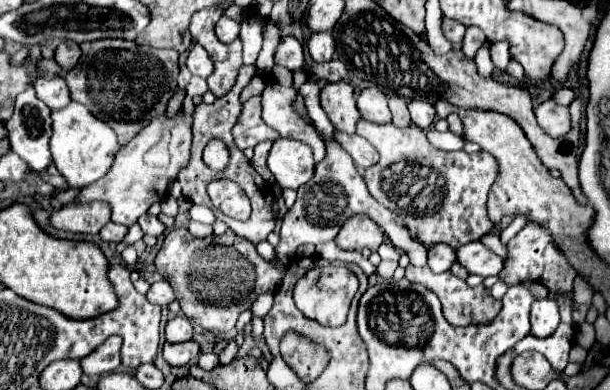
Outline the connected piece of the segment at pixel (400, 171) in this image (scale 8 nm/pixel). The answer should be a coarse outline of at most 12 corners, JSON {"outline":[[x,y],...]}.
{"outline":[[359,123],[369,193],[411,237],[493,231],[493,155],[437,151],[417,125]]}

